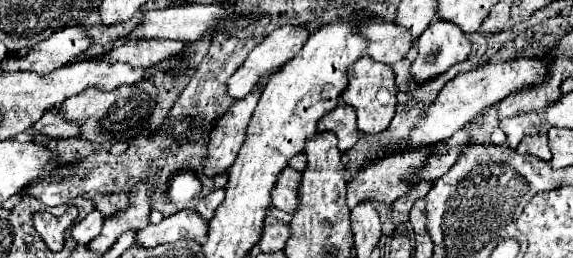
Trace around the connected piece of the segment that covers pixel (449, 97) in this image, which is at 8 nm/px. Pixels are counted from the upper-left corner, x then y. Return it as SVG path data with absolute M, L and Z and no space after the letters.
M521 57L521 59L515 59L513 63L483 65L483 67L457 75L455 79L445 83L445 87L439 91L437 99L425 107L419 123L411 131L409 149L421 149L427 145L447 141L467 121L471 121L475 115L483 113L483 109L499 103L503 97L507 97L507 93L511 93L515 89L523 89L523 87L541 83L545 79L545 75L547 75L547 67L539 57L535 57L535 59Z

